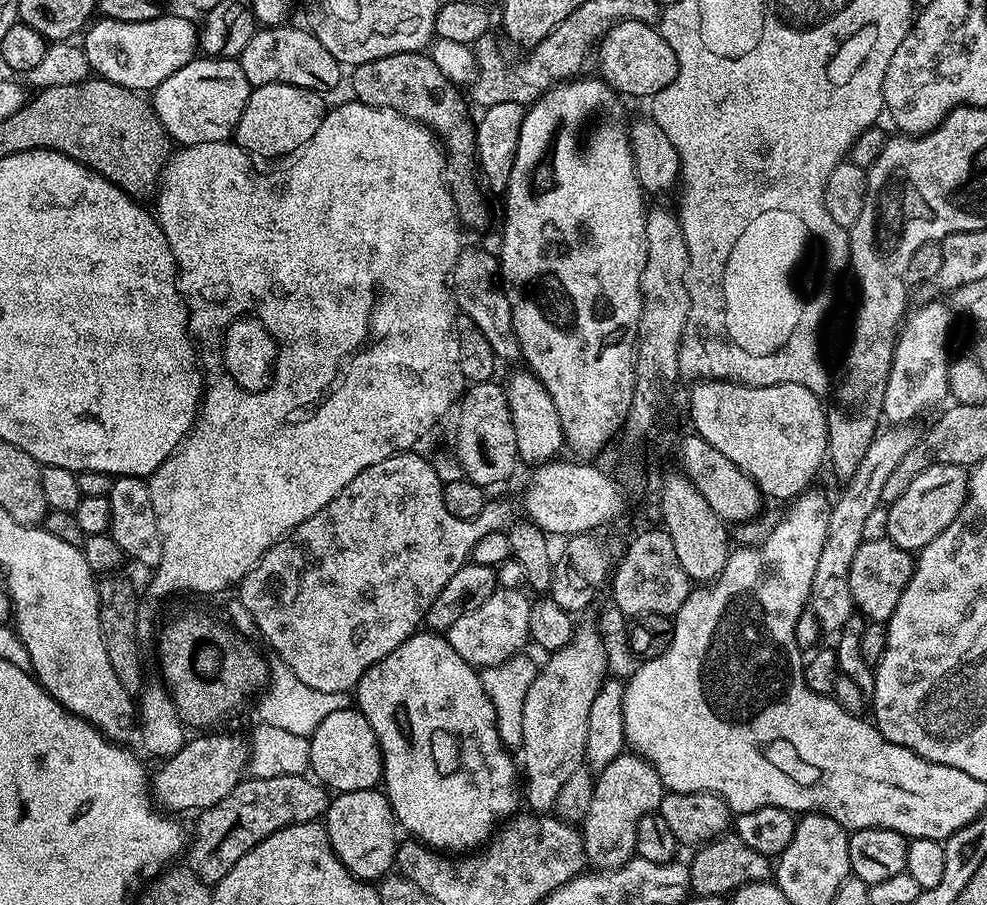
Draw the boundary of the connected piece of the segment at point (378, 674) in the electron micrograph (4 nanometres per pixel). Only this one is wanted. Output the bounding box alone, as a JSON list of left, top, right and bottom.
[354,630,518,854]

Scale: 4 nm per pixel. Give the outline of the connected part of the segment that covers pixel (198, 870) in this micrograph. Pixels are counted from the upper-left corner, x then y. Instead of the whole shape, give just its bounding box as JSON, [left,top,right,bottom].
[186,775,329,886]

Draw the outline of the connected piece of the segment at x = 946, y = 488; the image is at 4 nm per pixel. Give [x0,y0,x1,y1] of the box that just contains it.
[887,462,969,554]

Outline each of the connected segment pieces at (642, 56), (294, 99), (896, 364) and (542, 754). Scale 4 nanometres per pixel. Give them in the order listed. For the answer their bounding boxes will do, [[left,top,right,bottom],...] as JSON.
[[599,20,678,97],[234,84,325,157],[883,301,957,426],[520,627,606,814]]

